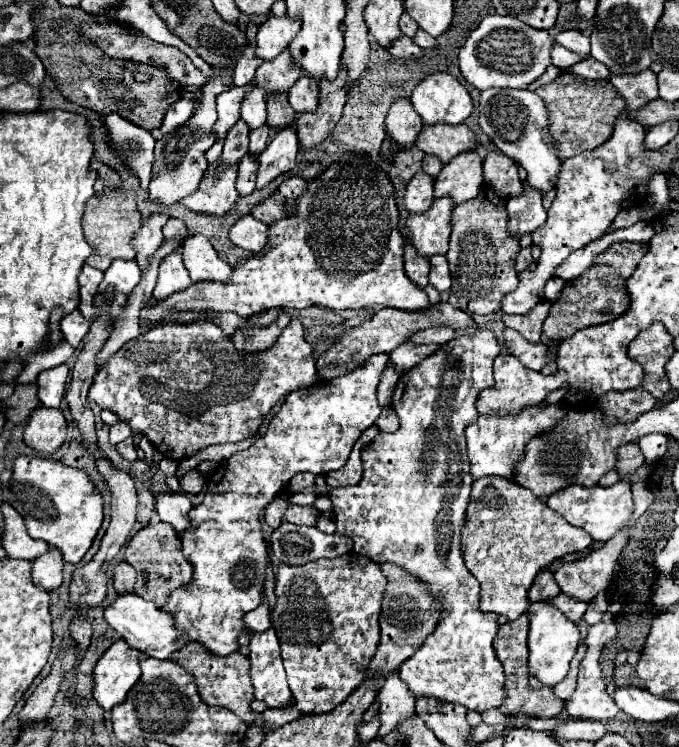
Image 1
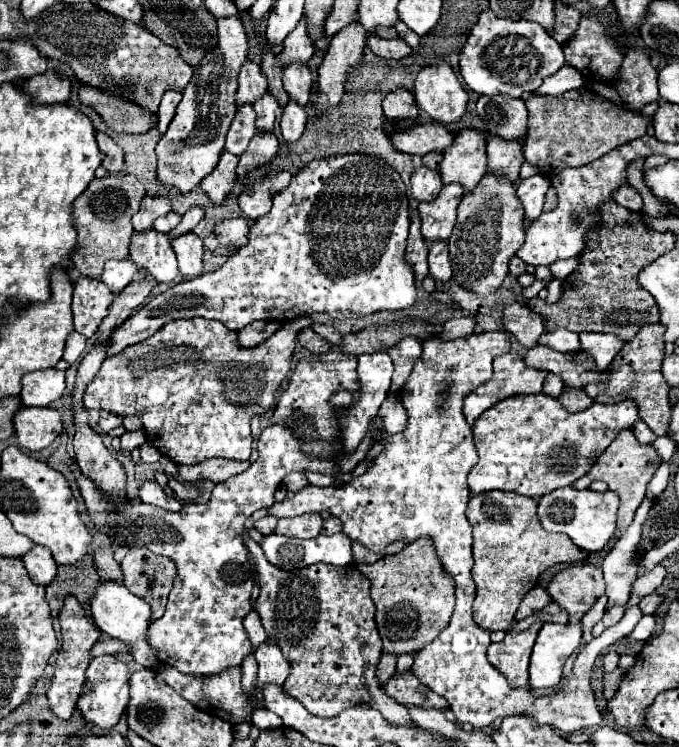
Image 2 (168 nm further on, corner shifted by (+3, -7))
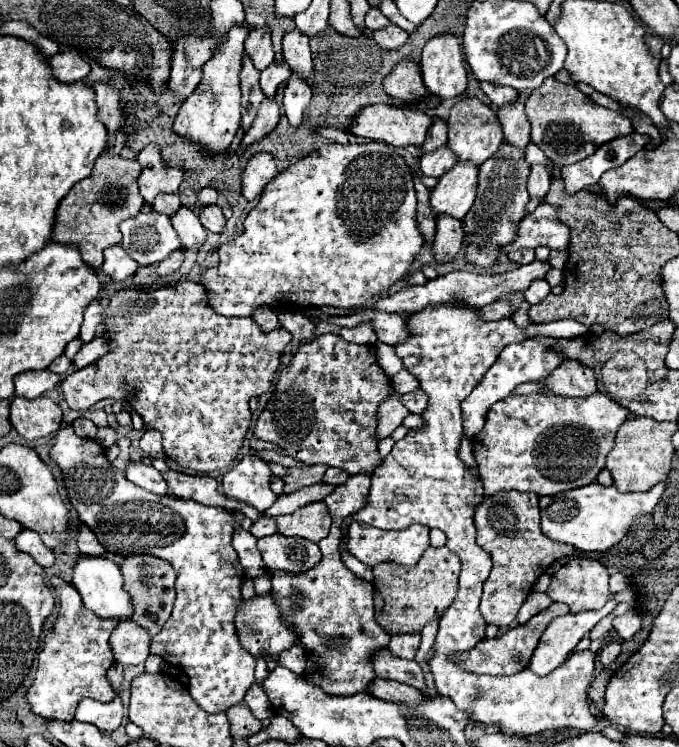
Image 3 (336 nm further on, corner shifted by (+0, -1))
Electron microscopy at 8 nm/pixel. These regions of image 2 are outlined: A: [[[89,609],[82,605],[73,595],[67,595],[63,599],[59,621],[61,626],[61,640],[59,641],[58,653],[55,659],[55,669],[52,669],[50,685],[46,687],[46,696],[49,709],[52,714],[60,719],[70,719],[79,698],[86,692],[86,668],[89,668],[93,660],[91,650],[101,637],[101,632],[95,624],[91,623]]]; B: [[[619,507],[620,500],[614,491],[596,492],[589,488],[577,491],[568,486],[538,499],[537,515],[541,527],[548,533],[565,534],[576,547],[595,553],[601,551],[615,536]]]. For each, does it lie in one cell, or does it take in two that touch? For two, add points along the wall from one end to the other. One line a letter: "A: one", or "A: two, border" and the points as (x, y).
A: one
B: one

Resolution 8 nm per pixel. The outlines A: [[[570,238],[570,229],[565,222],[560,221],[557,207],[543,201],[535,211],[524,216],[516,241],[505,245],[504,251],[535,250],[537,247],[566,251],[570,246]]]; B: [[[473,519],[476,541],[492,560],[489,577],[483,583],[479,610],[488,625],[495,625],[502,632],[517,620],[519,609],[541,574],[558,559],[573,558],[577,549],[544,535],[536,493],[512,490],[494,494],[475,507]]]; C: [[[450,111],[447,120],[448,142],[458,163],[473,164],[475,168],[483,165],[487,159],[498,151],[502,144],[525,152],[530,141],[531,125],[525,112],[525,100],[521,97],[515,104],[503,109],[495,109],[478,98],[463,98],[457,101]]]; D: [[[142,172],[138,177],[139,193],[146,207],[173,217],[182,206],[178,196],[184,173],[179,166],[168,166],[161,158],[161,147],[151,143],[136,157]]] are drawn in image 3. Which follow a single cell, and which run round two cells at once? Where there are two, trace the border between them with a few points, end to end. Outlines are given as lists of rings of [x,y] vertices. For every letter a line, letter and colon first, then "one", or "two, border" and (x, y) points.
A: one
B: one
C: two, border (496, 109), (500, 126), (503, 143)
D: two, border (177, 194), (161, 193), (152, 202), (150, 207)

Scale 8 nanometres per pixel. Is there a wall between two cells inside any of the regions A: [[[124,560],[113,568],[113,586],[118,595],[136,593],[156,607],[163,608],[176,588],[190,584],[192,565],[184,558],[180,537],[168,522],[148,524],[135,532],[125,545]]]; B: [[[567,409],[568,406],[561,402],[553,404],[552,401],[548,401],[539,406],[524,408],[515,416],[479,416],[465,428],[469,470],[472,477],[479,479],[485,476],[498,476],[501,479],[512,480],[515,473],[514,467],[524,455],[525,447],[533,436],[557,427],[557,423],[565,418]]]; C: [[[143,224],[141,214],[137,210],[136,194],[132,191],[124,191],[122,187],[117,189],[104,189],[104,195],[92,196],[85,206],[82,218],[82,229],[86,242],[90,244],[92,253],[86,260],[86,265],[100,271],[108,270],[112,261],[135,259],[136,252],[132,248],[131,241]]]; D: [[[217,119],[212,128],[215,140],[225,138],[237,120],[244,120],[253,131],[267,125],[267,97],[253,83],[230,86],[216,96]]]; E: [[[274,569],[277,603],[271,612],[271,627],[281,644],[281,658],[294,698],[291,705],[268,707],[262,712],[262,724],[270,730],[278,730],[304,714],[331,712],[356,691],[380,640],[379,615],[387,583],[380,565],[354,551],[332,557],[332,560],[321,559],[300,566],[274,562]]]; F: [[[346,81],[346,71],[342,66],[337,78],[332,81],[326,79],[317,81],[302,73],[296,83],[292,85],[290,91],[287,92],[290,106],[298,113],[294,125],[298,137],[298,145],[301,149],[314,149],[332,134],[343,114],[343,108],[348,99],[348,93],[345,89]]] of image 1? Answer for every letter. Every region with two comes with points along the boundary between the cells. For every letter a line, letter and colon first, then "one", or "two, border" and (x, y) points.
A: two, border (123, 560), (129, 563), (136, 572), (134, 592)
B: one
C: one
D: two, border (253, 84), (241, 102), (241, 118)
E: one
F: two, border (319, 81), (317, 107), (313, 111), (298, 114)

